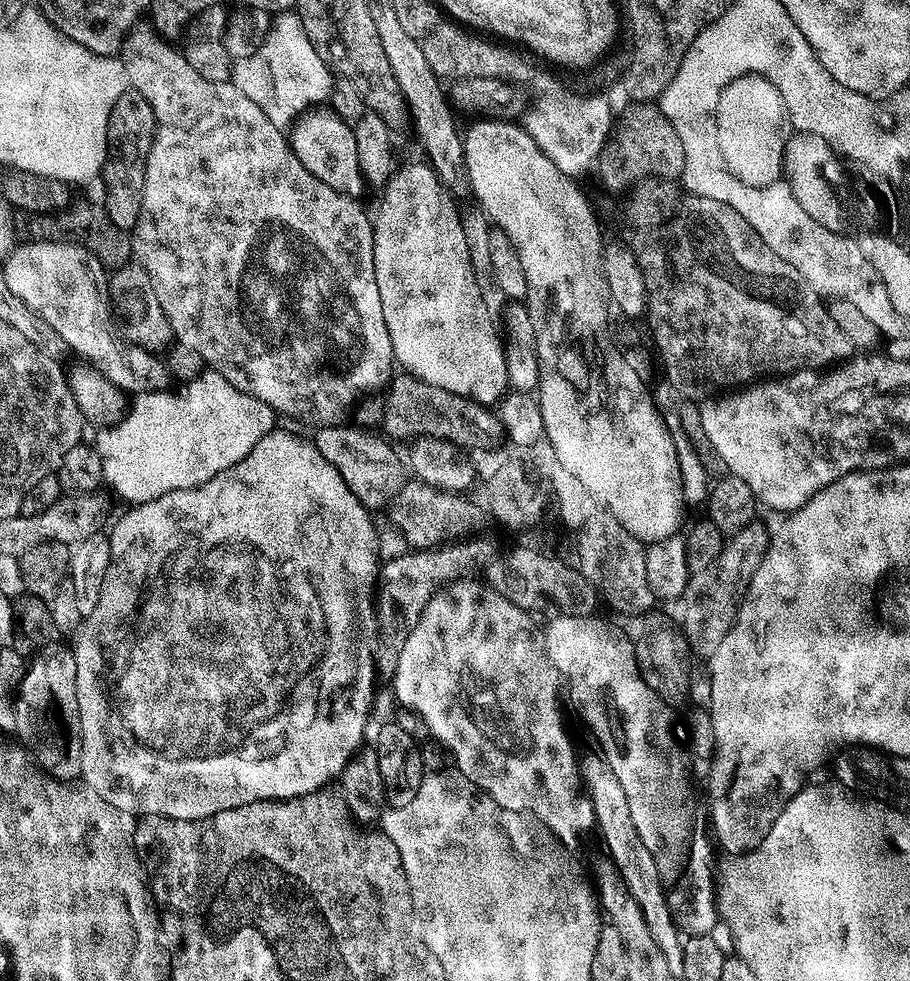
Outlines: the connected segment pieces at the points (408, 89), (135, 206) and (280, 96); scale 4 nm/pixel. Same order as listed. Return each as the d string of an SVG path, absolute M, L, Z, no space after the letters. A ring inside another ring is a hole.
M390 6L373 7L372 17L378 30L378 38L382 42L382 50L392 70L392 79L395 80L399 93L406 103L407 111L408 108L412 111L412 124L416 127L416 136L420 139L421 146L424 147L427 163L436 160L436 167L433 170L440 168L444 176L452 176L452 172L465 174L462 134L460 130L456 130L445 93L440 93L441 77L436 76L434 70L430 70L426 54L422 54L421 41L410 38L410 34L402 30L402 25L398 23L398 18Z
M127 91L121 94L118 102L110 110L108 119L108 153L104 159L104 200L102 206L114 222L114 226L131 230L138 222L142 210L142 190L146 182L146 158L150 154L152 139L156 133L154 110L142 94Z
M280 14L273 19L264 45L250 58L233 63L231 83L250 97L267 114L270 122L274 122L274 126L284 130L305 110L323 105L320 103L323 100L325 103L334 80L328 65L318 58L310 38L306 38L300 17Z

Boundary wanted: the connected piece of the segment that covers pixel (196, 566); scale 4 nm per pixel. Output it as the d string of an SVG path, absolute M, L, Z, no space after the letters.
M273 430L273 431L271 431L271 432L268 432L268 433L267 433L267 434L266 434L266 435L264 435L264 436L263 436L263 438L261 438L261 440L259 440L259 442L257 442L257 443L256 443L256 445L255 445L255 446L254 446L254 450L250 450L250 454L246 454L246 458L242 458L242 459L241 459L241 460L240 460L240 461L239 461L239 462L237 462L237 463L236 463L236 464L235 464L235 465L234 465L234 466L230 466L230 467L229 467L229 468L227 468L227 469L226 469L226 470L222 470L222 471L221 471L221 472L220 472L220 473L219 473L219 474L218 474L218 475L216 475L216 476L215 476L215 477L214 477L214 478L210 478L210 479L209 479L209 480L208 480L208 481L206 481L206 483L205 483L205 484L199 484L199 486L198 486L198 487L197 487L197 488L179 488L179 489L178 489L178 490L174 490L174 491L173 491L173 492L167 492L167 493L166 493L166 494L162 494L162 495L161 495L161 496L159 496L159 497L158 497L158 498L154 498L154 499L153 499L153 500L151 500L151 501L150 501L150 502L146 502L146 503L145 503L145 504L138 504L138 505L135 505L135 506L132 506L132 507L129 507L129 508L128 508L128 509L127 509L127 510L128 510L128 511L129 511L129 512L128 512L128 513L126 513L126 514L125 514L125 516L124 516L124 517L122 517L122 518L121 518L121 520L120 520L120 521L118 521L118 522L117 522L117 524L116 524L116 525L114 525L114 526L113 526L113 528L112 528L112 533L110 533L110 534L109 534L109 533L107 533L107 536L106 536L106 539L107 539L107 541L108 541L108 545L109 545L109 546L110 546L110 566L109 566L109 567L108 567L108 569L107 569L107 570L106 570L106 578L105 578L105 579L104 579L104 581L103 581L103 582L102 582L102 594L98 594L98 602L99 602L99 603L100 603L100 604L99 604L99 605L98 605L98 606L94 606L94 610L93 610L93 611L92 611L92 612L91 612L91 614L89 614L89 616L85 616L85 617L84 617L84 623L83 623L83 624L81 624L81 625L80 625L80 630L79 630L79 632L77 632L77 633L76 633L76 635L75 635L75 637L74 637L74 651L75 651L75 653L76 653L76 661L77 661L77 662L78 662L78 714L79 714L79 715L80 715L80 733L81 733L81 734L82 734L82 770L81 770L81 772L80 772L80 773L81 773L81 775L82 775L82 780L83 780L83 783L84 783L84 784L85 784L85 785L86 785L86 787L88 787L88 788L89 788L89 789L90 789L90 790L94 790L94 794L98 794L98 795L99 795L99 796L100 796L100 797L101 797L101 798L102 798L102 799L104 799L104 800L105 800L105 801L106 801L106 802L110 802L110 803L111 803L111 804L113 804L113 805L114 805L114 807L116 807L116 810L126 810L126 811L127 811L127 812L128 812L128 813L129 813L129 814L131 814L131 816L134 816L134 817L137 817L137 818L139 818L139 817L142 817L142 816L149 816L149 815L150 815L150 814L158 814L158 815L159 815L159 816L165 816L165 817L166 817L166 818L182 818L182 819L183 819L183 820L201 820L201 819L202 819L202 818L206 818L206 817L207 817L207 816L213 816L213 815L214 815L214 814L218 814L218 813L219 813L219 812L221 812L221 811L222 811L222 810L234 810L234 806L246 806L246 805L247 805L247 804L249 804L249 803L250 803L250 802L258 802L258 801L259 801L259 800L289 800L289 799L290 799L290 798L294 798L294 797L295 797L295 796L305 796L305 795L306 795L306 794L310 794L310 793L311 793L311 792L319 792L319 791L321 791L321 790L324 790L324 789L327 789L327 788L328 788L328 787L329 787L329 785L331 785L331 784L328 784L328 783L330 783L330 782L331 782L331 780L332 780L332 783L333 783L333 781L335 781L335 780L336 780L336 779L337 779L337 777L339 777L339 774L340 774L340 771L341 771L341 770L343 770L343 768L345 768L345 767L346 767L346 766L347 766L347 764L349 764L349 762L351 762L351 761L352 761L352 758L353 758L353 756L355 756L355 755L357 755L357 753L359 753L359 752L360 752L360 751L361 751L361 748L362 748L362 745L360 745L360 743L362 743L362 742L363 742L363 740L364 740L364 731L366 731L366 730L367 730L367 728L368 728L368 711L370 711L370 710L371 710L371 708L372 708L372 691L374 691L374 690L375 690L375 688L376 688L376 680L377 680L377 681L378 681L378 671L377 671L377 668L376 668L376 606L375 606L375 603L374 603L374 593L375 593L375 592L376 592L376 591L377 591L377 588L378 588L378 565L379 565L379 564L380 564L380 563L381 563L381 560L382 560L382 555L381 555L381 556L380 556L380 540L379 540L379 538L378 538L378 537L376 537L376 528L375 528L375 526L374 526L374 525L372 525L372 516L373 516L373 513L372 513L372 512L371 512L371 511L369 511L369 509L367 509L367 508L365 508L365 506L364 506L364 503L362 503L362 501L360 501L360 500L359 500L359 499L358 499L358 497L356 497L356 495L355 495L355 494L353 494L353 493L352 493L352 491L351 491L351 490L350 490L350 486L346 486L346 482L342 482L342 474L338 474L338 470L334 470L334 466L330 466L330 464L329 464L329 463L328 463L328 462L326 462L326 460L325 460L325 459L324 459L324 458L322 458L322 456L321 456L321 455L320 455L320 454L318 454L318 452L317 452L317 450L316 450L316 446L315 446L315 443L313 443L313 441L312 441L312 440L311 440L311 439L308 439L308 440L303 440L303 438L302 438L302 437L300 437L300 436L295 436L295 434L294 434L294 433L292 433L292 432L280 432L280 431L281 431L281 430Z

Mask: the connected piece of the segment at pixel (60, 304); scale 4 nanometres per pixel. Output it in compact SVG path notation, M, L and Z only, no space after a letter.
M36 238L31 242L33 244L17 243L13 247L3 261L5 264L2 275L6 278L6 286L10 286L13 294L22 298L22 302L26 302L26 306L30 306L30 310L34 310L34 314L38 314L38 318L42 318L46 326L50 326L50 330L54 330L54 334L58 334L58 338L66 342L69 353L77 352L84 359L81 361L85 365L98 369L112 385L125 394L153 392L167 385L164 383L169 383L170 377L159 355L131 344L119 331L112 332L114 313L105 292L109 273L96 255L80 244L66 244L62 240Z

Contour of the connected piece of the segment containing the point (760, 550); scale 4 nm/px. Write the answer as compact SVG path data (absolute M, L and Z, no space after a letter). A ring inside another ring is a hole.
M751 520L746 526L742 526L742 530L731 533L725 539L718 558L715 558L706 570L688 577L688 585L682 597L682 627L689 649L693 653L698 652L703 658L710 658L714 650L718 650L722 638L726 638L730 626L736 621L736 611L740 608L740 601L748 588L750 578L754 570L762 566L762 558L766 554L770 539L770 528L767 528L762 520Z

